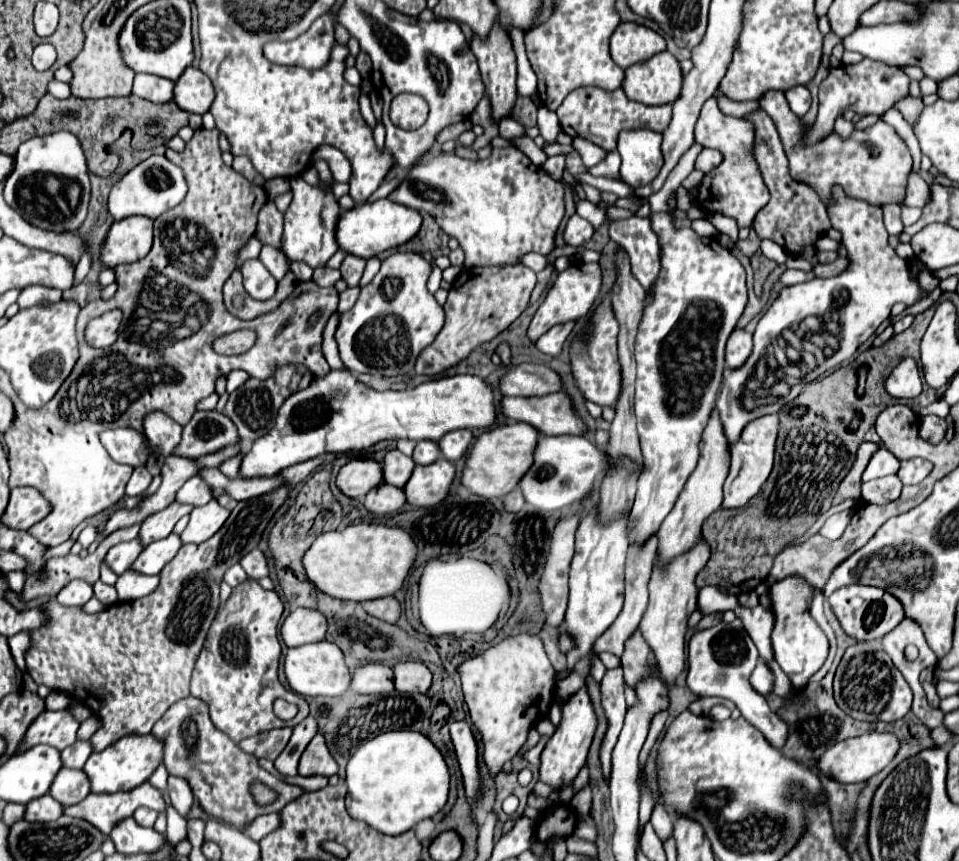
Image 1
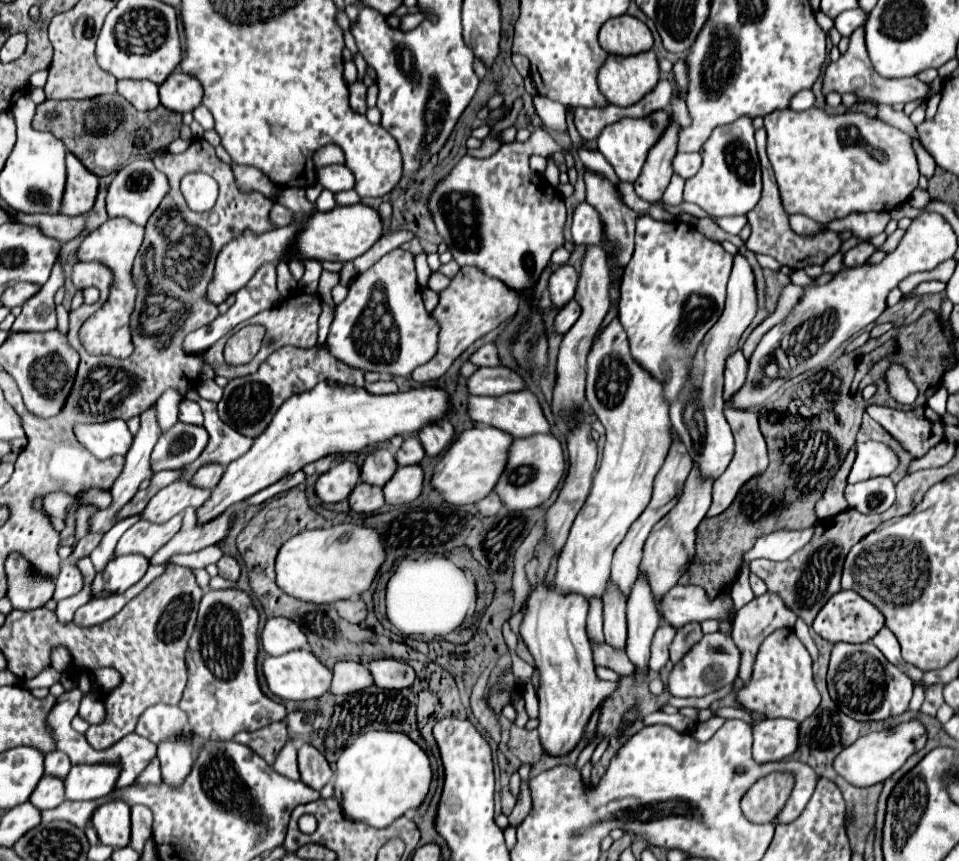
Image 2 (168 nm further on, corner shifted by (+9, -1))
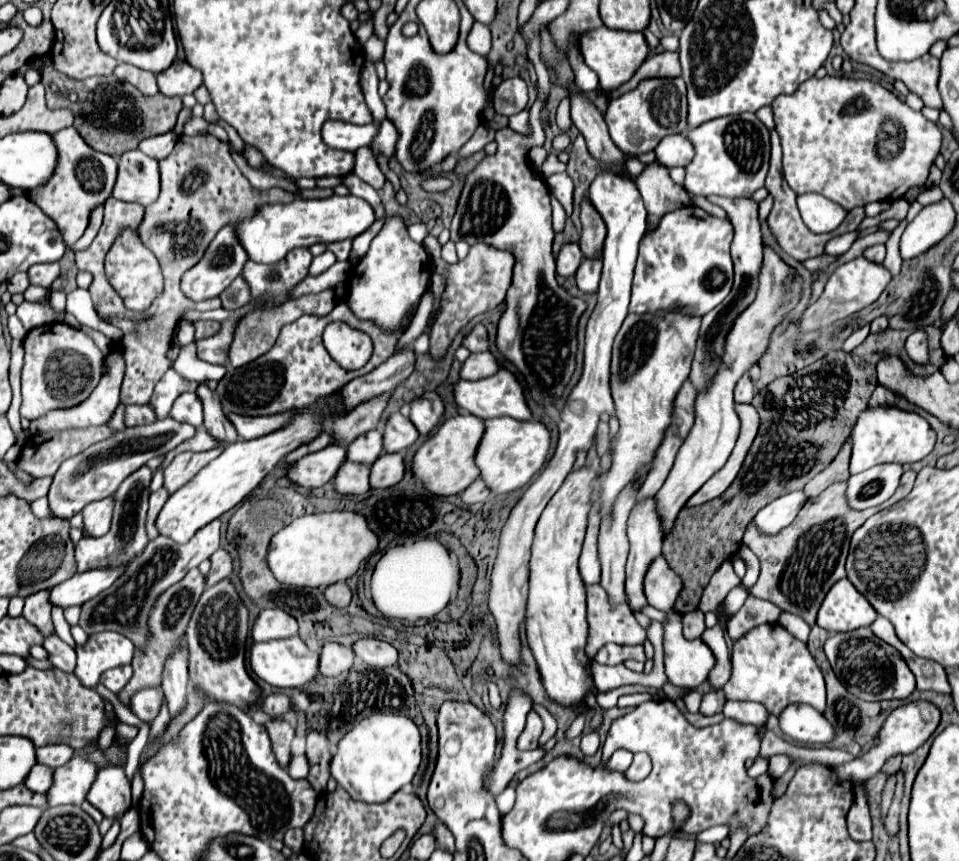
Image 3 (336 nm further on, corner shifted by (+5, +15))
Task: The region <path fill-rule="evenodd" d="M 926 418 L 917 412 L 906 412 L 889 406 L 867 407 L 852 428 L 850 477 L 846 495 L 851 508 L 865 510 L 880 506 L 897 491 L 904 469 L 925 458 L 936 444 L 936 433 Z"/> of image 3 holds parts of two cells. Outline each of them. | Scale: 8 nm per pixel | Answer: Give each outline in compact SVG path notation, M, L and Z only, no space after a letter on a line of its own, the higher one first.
M889 406L867 407L851 431L850 475L883 463L897 463L907 467L913 462L921 461L936 444L936 433L929 425L928 420L917 412L906 412Z
M883 463L850 475L846 480L846 495L851 508L865 510L880 506L897 491L906 466Z

